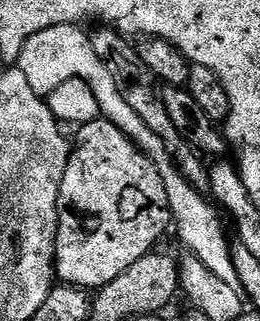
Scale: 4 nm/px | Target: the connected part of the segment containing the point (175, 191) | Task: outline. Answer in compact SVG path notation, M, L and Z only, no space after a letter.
M59 26L46 28L46 32L38 32L38 36L30 36L30 40L24 42L18 63L22 76L26 76L26 84L30 84L30 88L34 88L34 92L41 96L52 94L54 88L58 88L58 84L66 84L66 80L77 78L90 84L90 88L94 88L94 96L98 96L98 108L102 117L122 128L130 141L158 168L162 184L166 184L166 200L172 213L174 234L176 230L177 236L188 245L187 253L206 264L206 268L210 268L210 272L214 272L214 276L220 277L226 284L230 284L234 292L243 294L242 280L238 280L238 272L234 272L233 243L228 242L221 211L201 191L188 183L186 176L168 153L164 141L154 132L150 132L150 128L142 124L142 118L134 112L134 108L126 104L122 92L118 92L118 84L114 84L114 79L110 76L110 71L103 66L102 60L98 60L91 37L82 31L80 26Z

